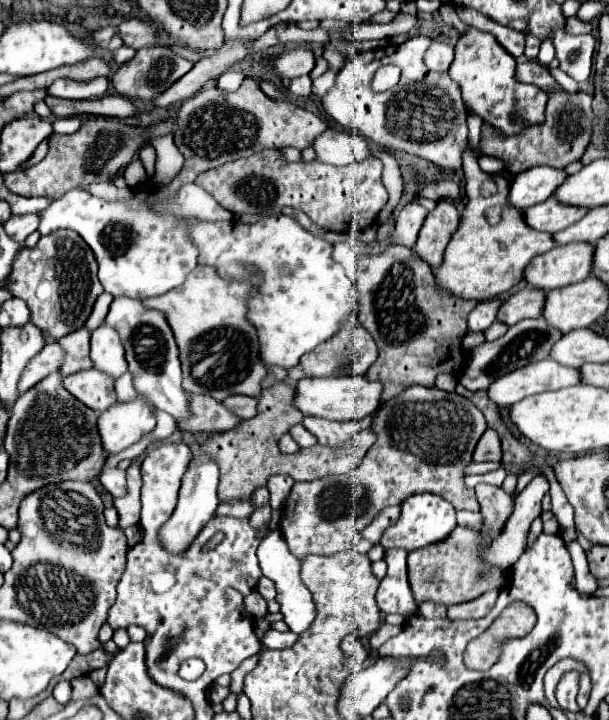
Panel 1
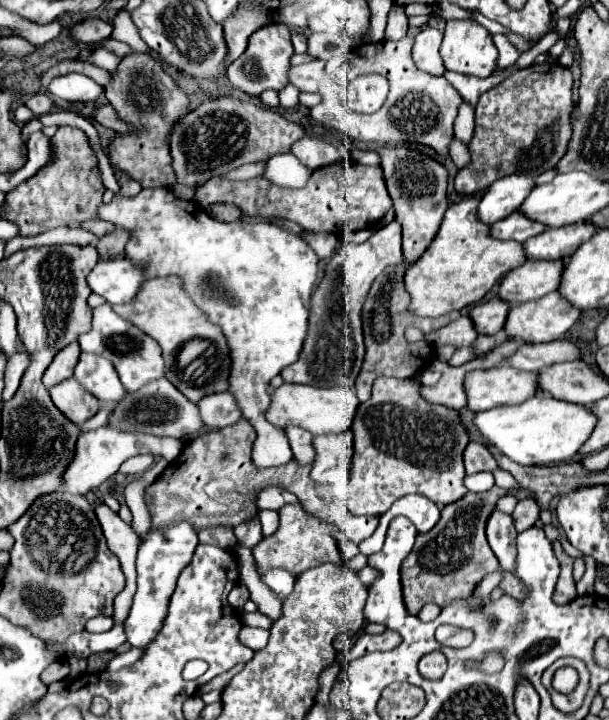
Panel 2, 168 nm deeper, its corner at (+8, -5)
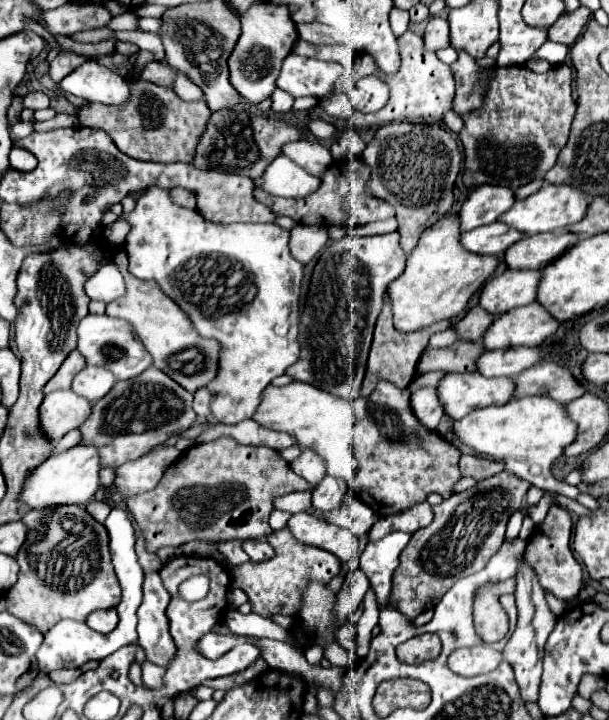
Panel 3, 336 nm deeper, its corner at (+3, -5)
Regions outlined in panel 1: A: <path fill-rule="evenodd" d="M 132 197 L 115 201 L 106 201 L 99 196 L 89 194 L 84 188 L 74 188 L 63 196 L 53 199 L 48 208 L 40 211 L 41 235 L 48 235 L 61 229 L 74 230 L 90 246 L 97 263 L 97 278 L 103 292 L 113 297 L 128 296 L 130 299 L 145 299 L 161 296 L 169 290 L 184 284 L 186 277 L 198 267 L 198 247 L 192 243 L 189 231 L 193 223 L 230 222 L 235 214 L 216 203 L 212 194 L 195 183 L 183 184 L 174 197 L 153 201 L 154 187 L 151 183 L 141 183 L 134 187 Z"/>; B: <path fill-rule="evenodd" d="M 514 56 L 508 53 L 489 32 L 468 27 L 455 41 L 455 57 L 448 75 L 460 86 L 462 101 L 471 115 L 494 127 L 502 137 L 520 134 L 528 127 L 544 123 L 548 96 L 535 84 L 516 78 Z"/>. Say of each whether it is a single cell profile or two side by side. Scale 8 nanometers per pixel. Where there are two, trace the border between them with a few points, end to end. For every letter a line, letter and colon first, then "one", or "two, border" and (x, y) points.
A: one
B: one

